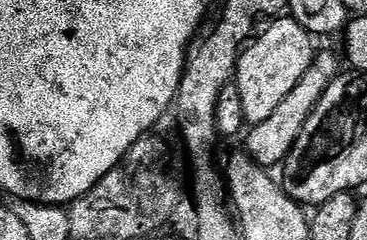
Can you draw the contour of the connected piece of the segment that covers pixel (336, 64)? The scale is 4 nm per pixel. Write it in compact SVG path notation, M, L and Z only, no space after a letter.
M319 52L315 56L314 62L308 67L308 71L304 71L304 79L300 79L300 83L296 83L296 87L292 87L292 91L284 99L284 103L280 103L280 107L276 107L276 111L272 111L272 115L268 115L268 119L264 119L264 123L253 126L245 134L245 152L257 165L270 171L273 170L273 165L281 166L285 162L296 139L300 139L300 131L304 131L304 123L308 123L308 115L312 115L316 103L320 103L320 95L324 95L324 91L328 91L328 83L335 81L343 69L344 61L339 54L337 57L334 53Z

